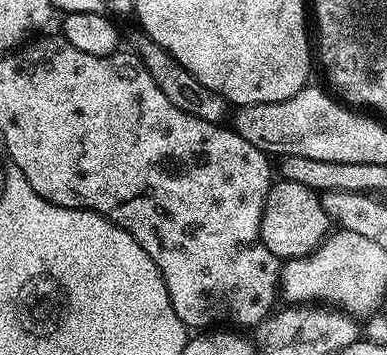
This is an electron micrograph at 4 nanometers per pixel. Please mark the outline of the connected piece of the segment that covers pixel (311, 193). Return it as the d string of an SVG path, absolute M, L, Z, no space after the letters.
M274 180L269 186L261 215L261 241L278 259L301 257L310 252L326 236L331 222L321 205L319 193L303 183Z

